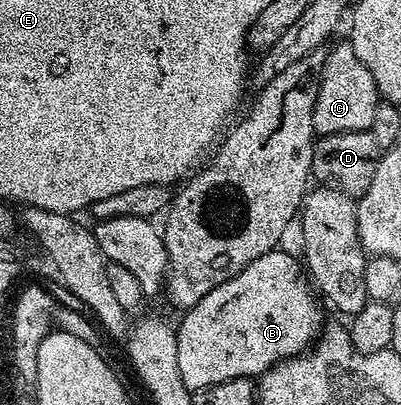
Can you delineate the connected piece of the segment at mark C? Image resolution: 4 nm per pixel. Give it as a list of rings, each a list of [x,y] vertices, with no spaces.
[[[352,44],[337,45],[324,54],[317,79],[315,111],[313,112],[313,132],[322,137],[337,132],[363,132],[372,130],[375,123],[375,107],[379,104],[379,94],[371,71],[363,67],[359,55],[355,55]]]

